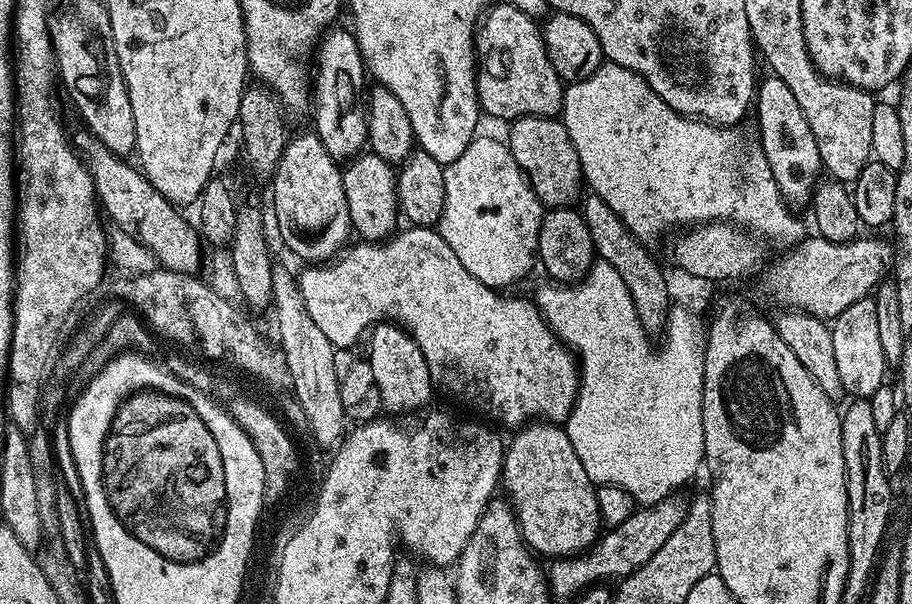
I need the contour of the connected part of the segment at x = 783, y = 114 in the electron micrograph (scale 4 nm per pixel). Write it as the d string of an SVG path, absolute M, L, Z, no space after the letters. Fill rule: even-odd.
M771 74L765 75L764 80L759 81L754 101L754 116L756 112L756 124L760 127L759 151L763 153L768 163L770 174L782 194L785 204L793 209L807 205L812 198L812 190L817 183L822 165L818 146L814 142L814 134L810 134L810 126L798 110L794 102L794 94L790 94L790 86L782 82L782 78Z

